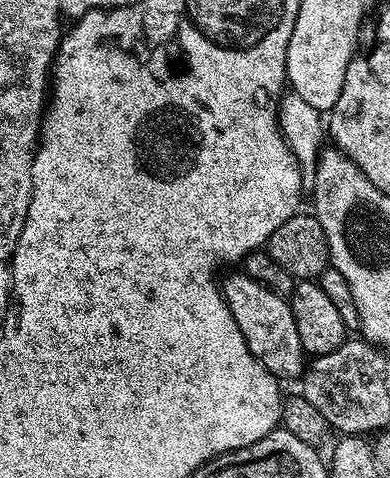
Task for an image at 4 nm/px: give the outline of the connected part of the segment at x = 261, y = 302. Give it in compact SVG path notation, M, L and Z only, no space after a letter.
M242 273L222 280L221 290L223 300L233 313L233 321L237 321L237 329L241 329L241 337L245 337L245 345L249 345L249 353L253 353L253 357L257 357L276 379L298 380L305 370L305 352L301 337L297 337L297 321L293 321L290 302Z

